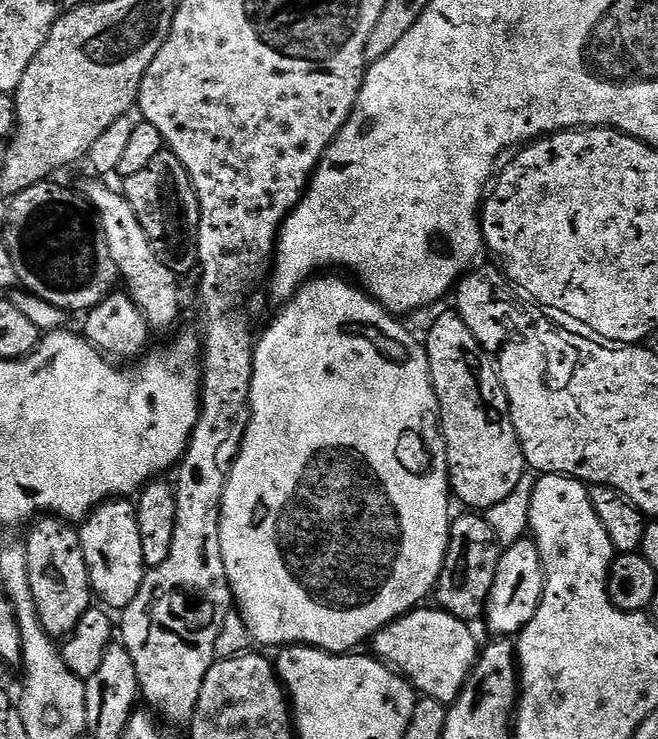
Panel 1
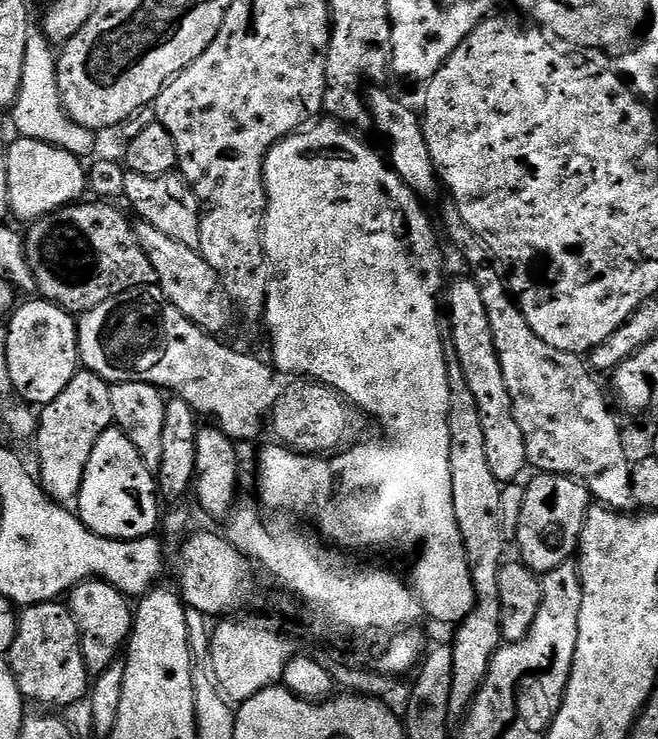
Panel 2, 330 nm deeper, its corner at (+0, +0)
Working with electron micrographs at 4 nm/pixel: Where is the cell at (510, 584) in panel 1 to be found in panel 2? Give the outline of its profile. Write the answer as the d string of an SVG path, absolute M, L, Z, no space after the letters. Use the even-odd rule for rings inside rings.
M536 474L533 477L524 490L514 544L520 547L522 563L532 572L543 574L558 570L558 566L569 563L577 555L590 497L587 488L570 476Z

